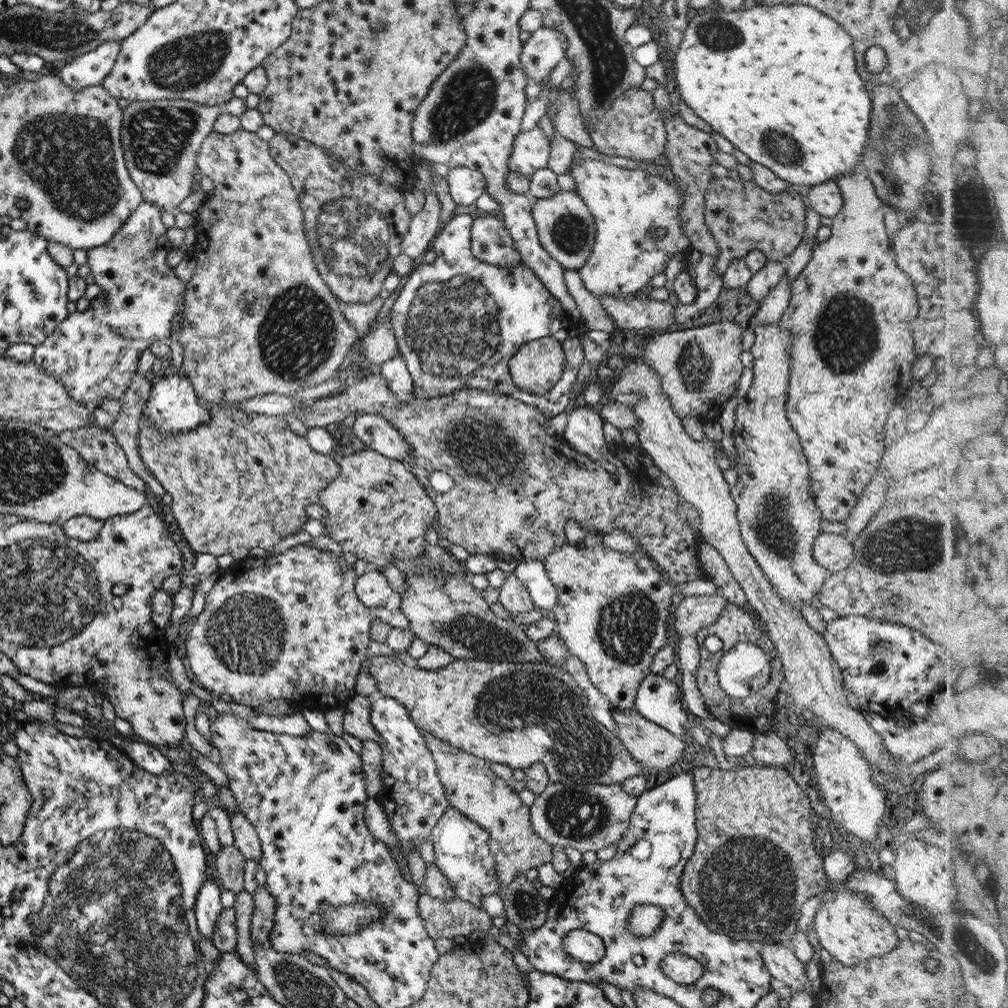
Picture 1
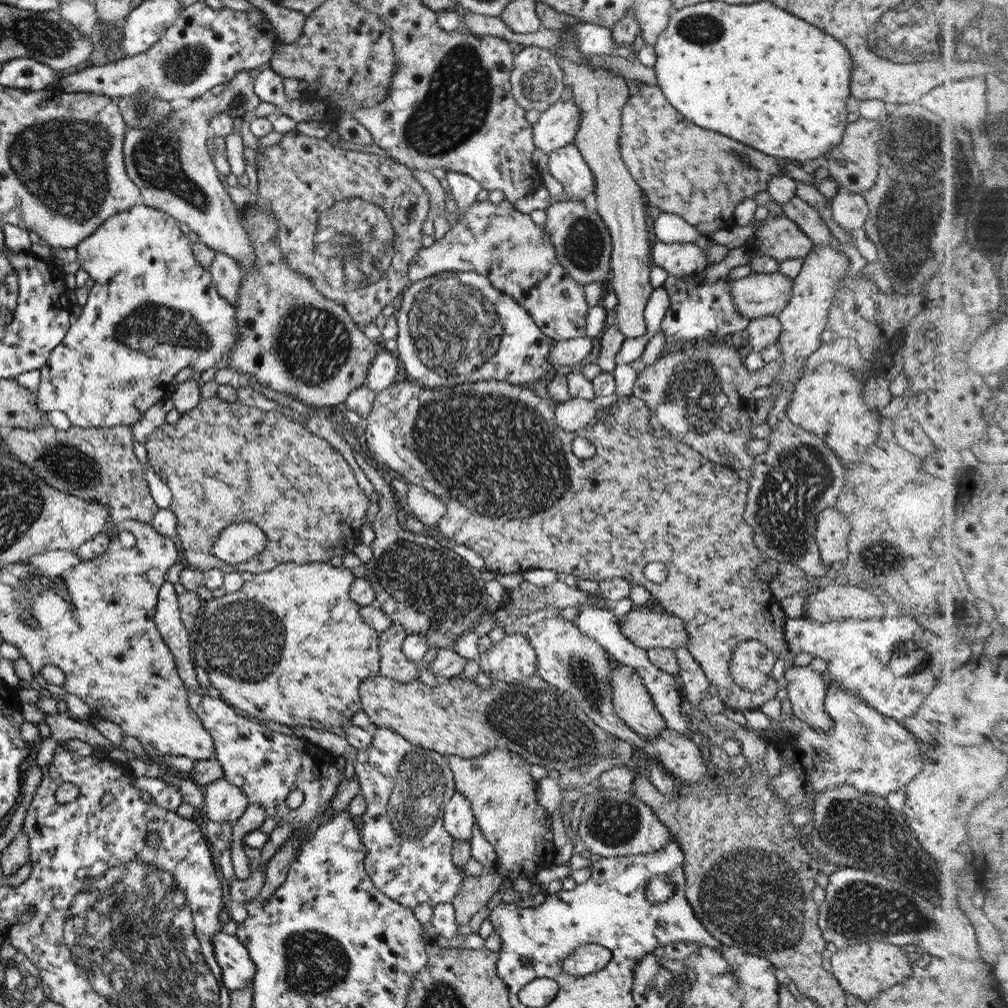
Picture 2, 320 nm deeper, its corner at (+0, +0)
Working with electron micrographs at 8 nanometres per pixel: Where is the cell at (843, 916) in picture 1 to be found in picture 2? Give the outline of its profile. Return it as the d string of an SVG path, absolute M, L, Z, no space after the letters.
M868 942L850 944L845 948L837 948L829 962L832 975L839 983L841 990L865 1001L876 998L878 994L911 976L911 966L907 954L899 946L887 942Z

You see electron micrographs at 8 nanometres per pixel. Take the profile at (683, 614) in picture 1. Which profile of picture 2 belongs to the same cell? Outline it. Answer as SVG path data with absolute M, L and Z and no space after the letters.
M665 609L658 612L630 610L620 620L620 633L633 646L643 650L653 648L686 648L687 635L680 618L668 614Z

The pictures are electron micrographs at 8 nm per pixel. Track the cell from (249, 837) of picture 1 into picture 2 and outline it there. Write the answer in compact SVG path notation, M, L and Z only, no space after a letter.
M224 779L215 780L202 788L205 817L209 821L235 822L248 804L243 792Z

